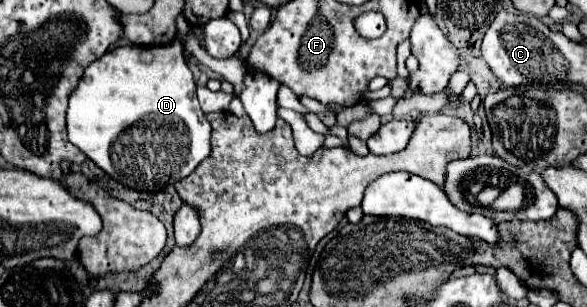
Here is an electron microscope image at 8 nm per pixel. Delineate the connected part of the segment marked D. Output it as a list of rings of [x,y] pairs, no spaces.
[[[179,40],[167,46],[125,44],[105,52],[99,60],[89,64],[79,86],[69,98],[67,132],[69,142],[85,152],[85,156],[111,178],[147,192],[163,190],[167,184],[189,176],[211,152],[211,126],[197,102],[195,80],[185,62]]]

